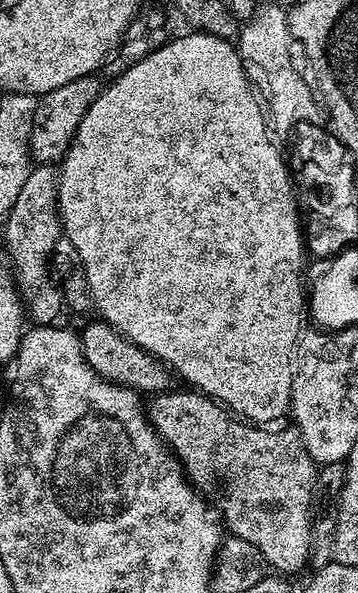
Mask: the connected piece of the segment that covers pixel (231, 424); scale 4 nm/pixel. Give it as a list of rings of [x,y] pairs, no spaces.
[[[171,390],[168,392],[159,392],[153,397],[154,400],[148,404],[148,419],[154,429],[158,431],[158,435],[166,442],[166,447],[170,449],[178,458],[178,463],[182,465],[185,475],[191,484],[202,493],[203,497],[216,509],[217,515],[220,517],[221,523],[228,529],[229,535],[239,536],[245,540],[251,540],[260,550],[260,554],[266,559],[267,565],[275,573],[290,574],[286,572],[298,572],[305,566],[306,562],[311,559],[311,511],[314,503],[314,480],[316,475],[316,465],[314,459],[308,454],[308,450],[304,446],[302,437],[299,436],[297,428],[287,426],[279,432],[269,432],[271,429],[266,426],[251,424],[233,414],[231,414],[217,400],[210,399],[209,396],[203,396],[197,390],[185,390],[186,392],[178,392],[179,390]]]

